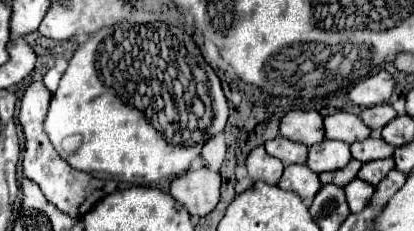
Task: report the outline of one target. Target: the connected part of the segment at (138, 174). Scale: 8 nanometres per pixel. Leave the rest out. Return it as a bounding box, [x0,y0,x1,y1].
[45,23,227,183]

